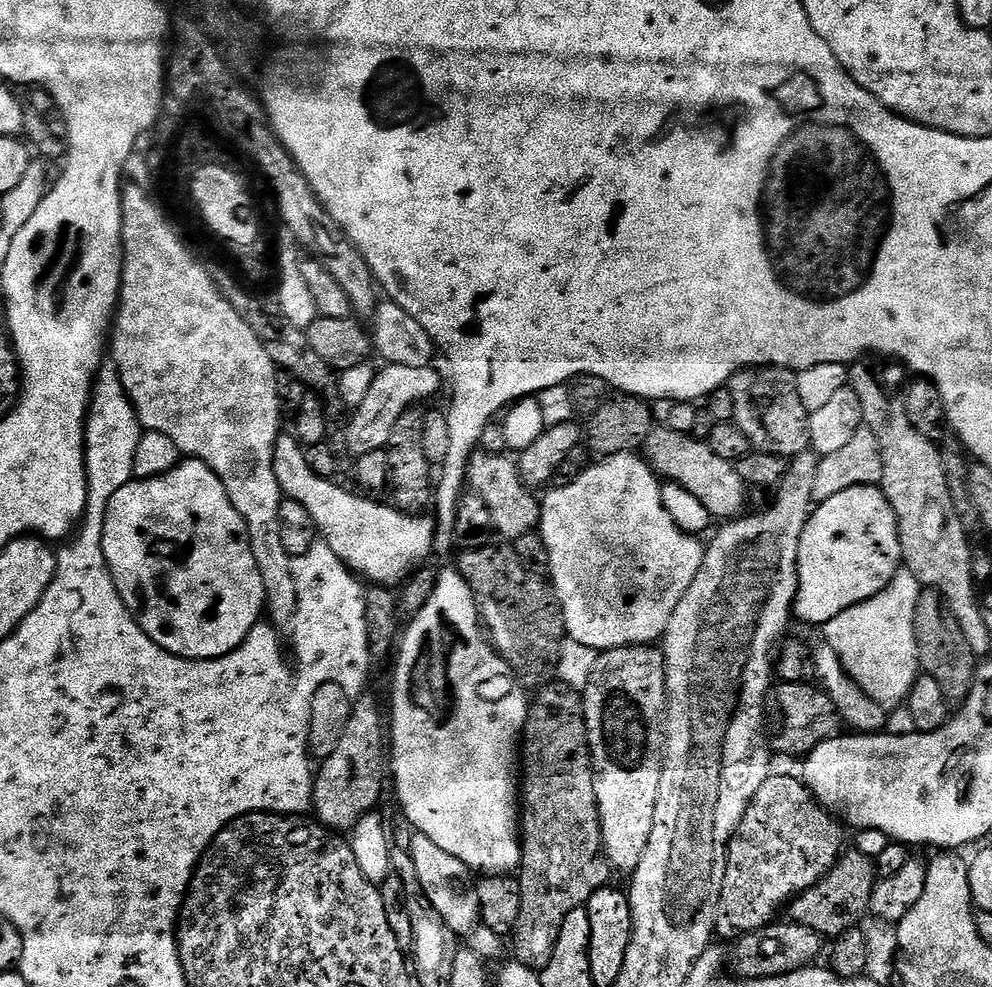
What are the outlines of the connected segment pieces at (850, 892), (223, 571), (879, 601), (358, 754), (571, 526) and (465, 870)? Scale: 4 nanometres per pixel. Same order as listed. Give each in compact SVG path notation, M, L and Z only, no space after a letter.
M855 850L845 851L834 867L813 888L791 901L791 923L806 926L822 938L841 936L846 930L857 927L863 916L869 915L870 898L877 883L875 859Z
M191 458L181 459L172 470L161 476L155 476L149 480L133 478L114 498L110 498L108 509L104 515L104 533L102 534L102 550L108 563L108 572L116 583L118 594L122 602L130 610L130 614L138 622L140 629L149 636L158 646L162 646L170 654L180 656L183 660L217 660L226 654L233 652L238 646L242 646L244 639L261 623L266 612L264 603L264 587L262 586L262 574L258 574L258 562L254 562L254 550L250 550L246 522L238 510L234 510L234 502L230 502L230 494L226 494L226 486L206 466L206 462Z
M901 567L886 590L858 606L850 606L822 628L823 643L829 644L839 654L850 678L870 694L874 702L889 710L895 710L907 701L916 677L922 672L914 626L921 591L920 580L914 578L910 569Z
M365 694L352 705L352 717L346 722L346 734L342 734L338 742L338 750L334 754L323 757L320 773L316 776L316 785L312 788L310 804L316 807L315 819L325 828L344 834L356 827L361 818L377 807L380 791L384 788L384 772L386 776L386 720L380 717L380 708L371 694Z
M619 452L616 456L605 456L599 462L585 468L577 480L569 480L559 486L561 488L553 487L547 493L548 497L543 497L540 506L538 536L544 539L544 548L548 551L548 568L552 571L550 583L564 615L564 630L567 639L592 647L598 653L609 652L612 648L652 646L663 641L664 631L666 626L670 626L670 618L674 614L674 609L678 607L678 602L682 602L682 594L686 594L686 590L690 590L690 582L694 582L694 578L702 566L705 545L699 544L696 541L699 539L693 533L683 532L674 522L674 518L670 518L670 514L666 514L666 506L662 506L662 494L660 493L661 481L652 471L647 459L641 458L639 455Z
M419 834L413 836L410 853L424 895L446 920L446 924L452 931L457 934L471 933L472 929L477 927L482 920L482 905L476 889L478 880L473 869L468 868L466 862L460 862L458 858L454 858L454 854L446 854L446 850L434 846L430 838Z

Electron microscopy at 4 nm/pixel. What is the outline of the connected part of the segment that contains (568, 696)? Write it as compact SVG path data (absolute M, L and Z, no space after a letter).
M557 686L540 692L531 701L528 721L522 737L522 863L518 879L522 890L522 910L514 933L515 959L533 970L542 970L556 949L562 922L572 911L585 907L599 888L614 876L614 869L603 855L604 839L600 811L596 801L596 781L592 754L588 746L588 731L584 725L584 705L571 688Z

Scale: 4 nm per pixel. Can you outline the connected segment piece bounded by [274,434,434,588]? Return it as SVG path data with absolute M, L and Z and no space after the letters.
M282 434L276 439L274 474L278 478L281 493L287 499L306 506L310 518L314 518L317 533L322 537L323 543L328 544L330 550L334 550L334 554L338 554L338 558L342 558L344 564L357 575L363 576L364 574L370 580L369 583L387 588L394 588L396 584L398 586L407 581L416 570L414 568L417 562L426 559L432 550L434 544L433 522L426 518L427 515L401 512L400 509L367 499L355 491L347 492L346 489L339 488L336 482L323 480L321 476L314 474L314 470L310 470L304 453L305 449L295 435Z

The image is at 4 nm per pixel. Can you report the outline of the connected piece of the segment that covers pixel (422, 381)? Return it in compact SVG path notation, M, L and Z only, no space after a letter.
M390 364L377 371L374 382L370 386L370 394L366 394L366 398L362 398L360 405L351 413L352 421L348 424L348 448L352 451L353 457L366 454L370 450L387 449L390 430L394 430L394 422L398 422L398 418L402 418L402 414L406 414L408 408L423 405L423 400L430 399L439 390L440 376L434 369L435 367L432 366L423 368L422 366Z

